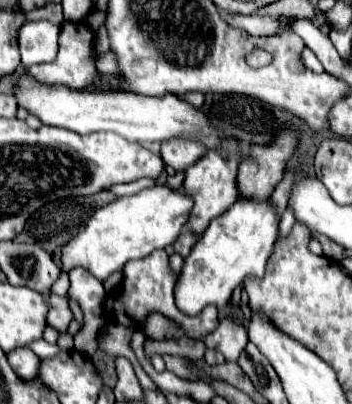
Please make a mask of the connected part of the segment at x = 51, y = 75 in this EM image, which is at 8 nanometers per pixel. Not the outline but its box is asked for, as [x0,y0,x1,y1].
[27,22,97,88]

